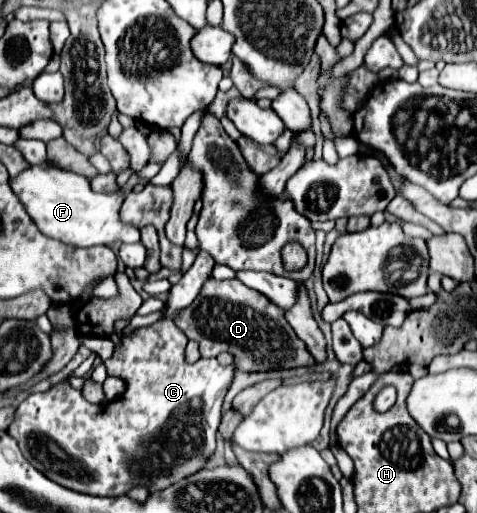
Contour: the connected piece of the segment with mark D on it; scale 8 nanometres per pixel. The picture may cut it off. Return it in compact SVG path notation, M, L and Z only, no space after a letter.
M207 279L199 297L179 311L173 321L189 339L199 343L203 357L217 357L223 351L231 353L237 371L281 371L315 365L305 343L287 323L285 311L265 295L259 295L259 291L243 285L239 279Z

